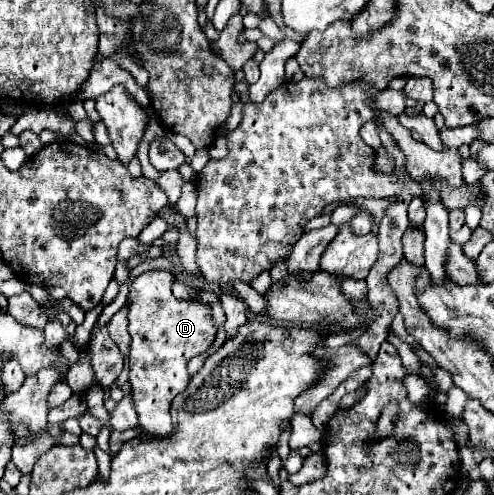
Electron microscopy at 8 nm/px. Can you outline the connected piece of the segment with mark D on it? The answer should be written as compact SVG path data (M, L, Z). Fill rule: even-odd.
M146 271L140 277L134 279L130 289L130 313L128 313L128 331L132 335L130 343L130 385L134 393L134 407L138 411L138 425L146 433L158 433L166 435L172 431L170 421L170 403L172 399L182 393L190 381L190 375L186 371L186 363L194 357L204 353L214 337L216 337L216 323L210 313L210 305L196 303L196 301L182 301L172 295L172 273L168 271ZM146 275L156 275L146 285Z

